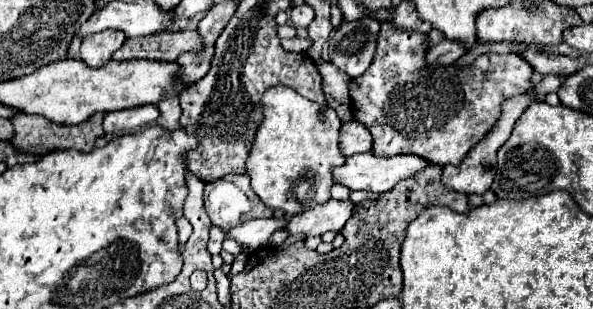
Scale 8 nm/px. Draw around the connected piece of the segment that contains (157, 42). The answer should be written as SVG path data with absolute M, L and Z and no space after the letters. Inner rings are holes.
M164 31L160 35L126 39L124 47L114 53L116 61L150 59L150 61L176 61L182 53L198 53L204 43L196 31Z

